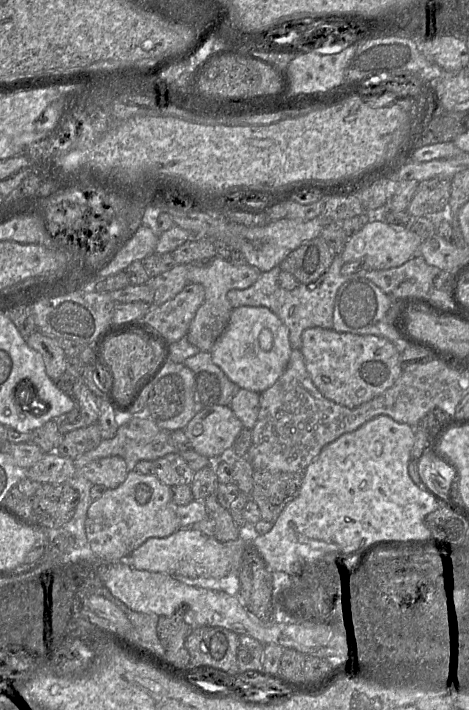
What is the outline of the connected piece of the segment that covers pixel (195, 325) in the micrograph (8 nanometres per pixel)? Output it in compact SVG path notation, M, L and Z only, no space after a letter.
M220 256L209 262L199 262L188 265L188 283L198 283L204 287L205 297L196 311L186 334L187 340L196 346L200 352L210 352L217 339L223 333L233 310L227 293L231 289L246 289L253 285L260 275L260 271L249 264L235 266Z

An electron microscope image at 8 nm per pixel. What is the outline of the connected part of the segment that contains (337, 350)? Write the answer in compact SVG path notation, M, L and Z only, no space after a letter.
M321 327L302 333L305 367L314 385L327 399L356 408L390 388L402 373L400 347L376 335L337 332Z

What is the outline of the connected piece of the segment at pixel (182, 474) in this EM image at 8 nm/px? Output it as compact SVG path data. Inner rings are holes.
M169 453L153 461L154 475L169 487L190 485L193 481L193 471L180 453Z

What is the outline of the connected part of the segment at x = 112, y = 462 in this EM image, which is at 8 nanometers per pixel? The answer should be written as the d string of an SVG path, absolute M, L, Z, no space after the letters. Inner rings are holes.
M119 456L100 458L77 471L93 485L113 489L122 484L128 474L126 462Z

